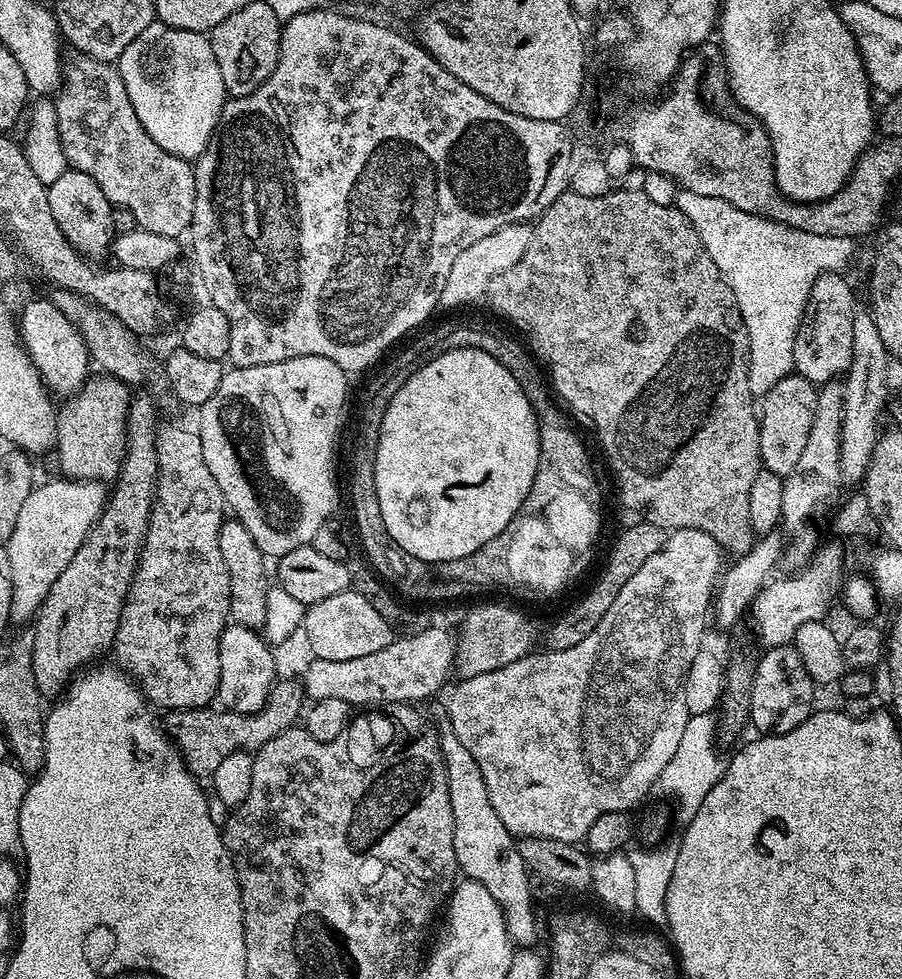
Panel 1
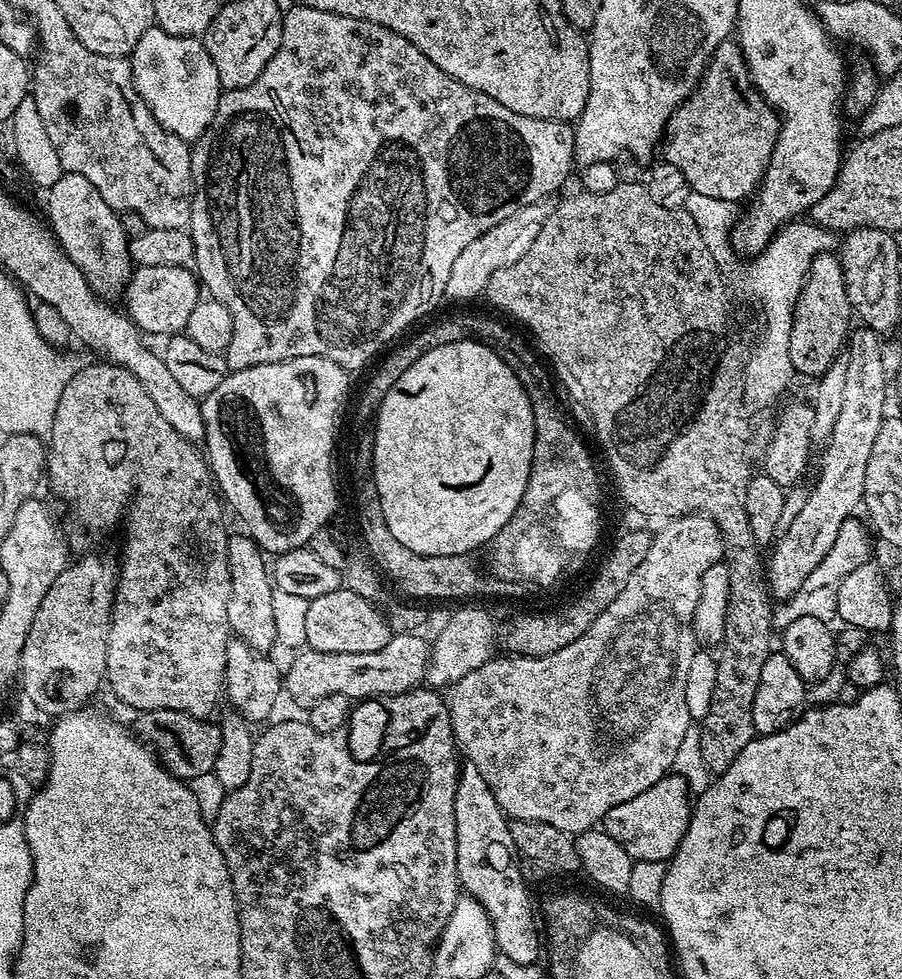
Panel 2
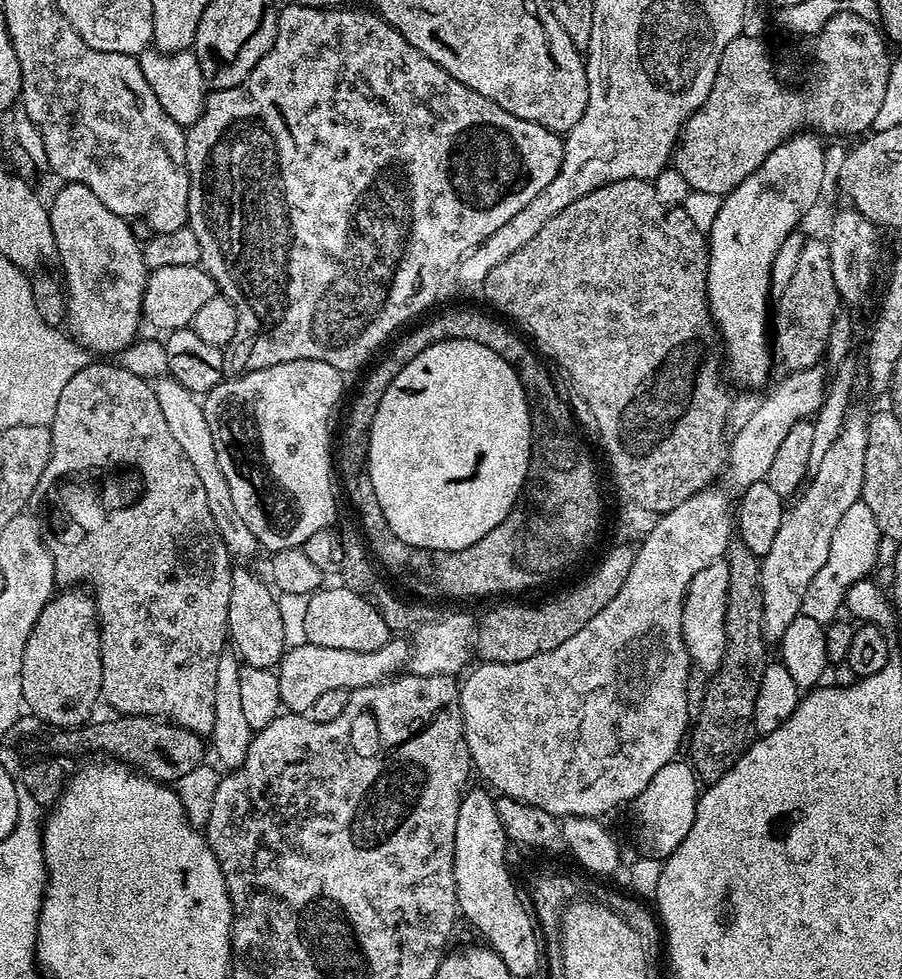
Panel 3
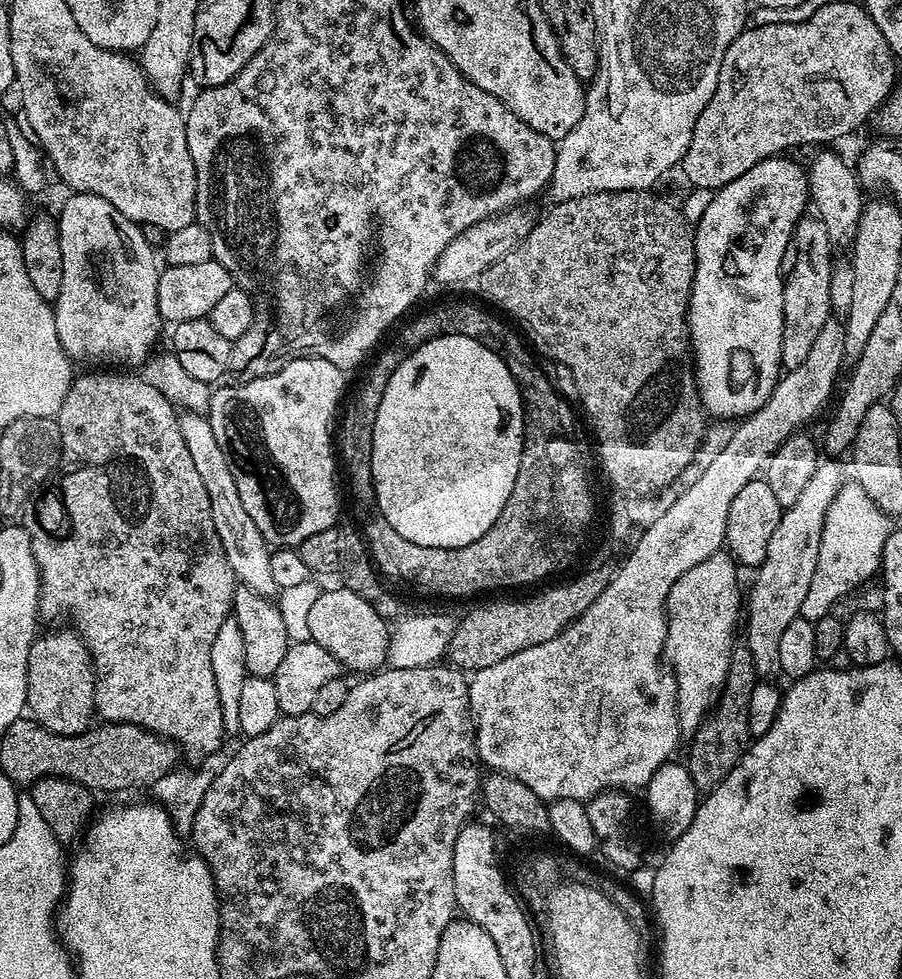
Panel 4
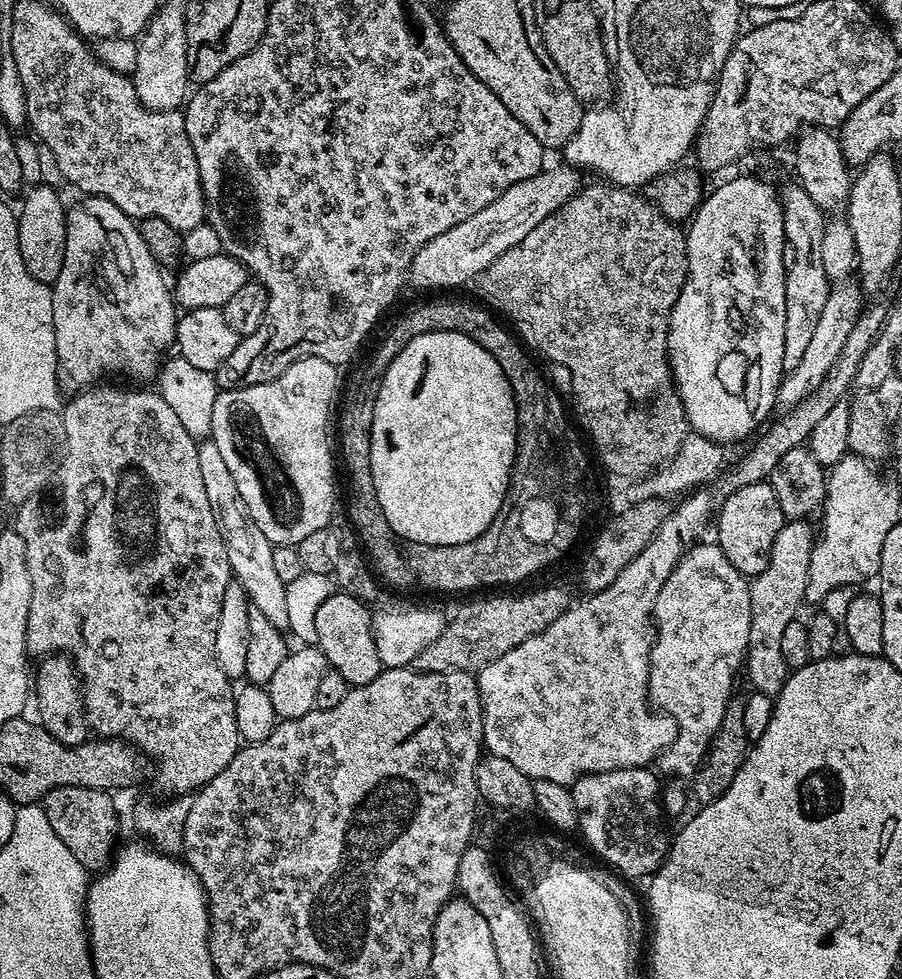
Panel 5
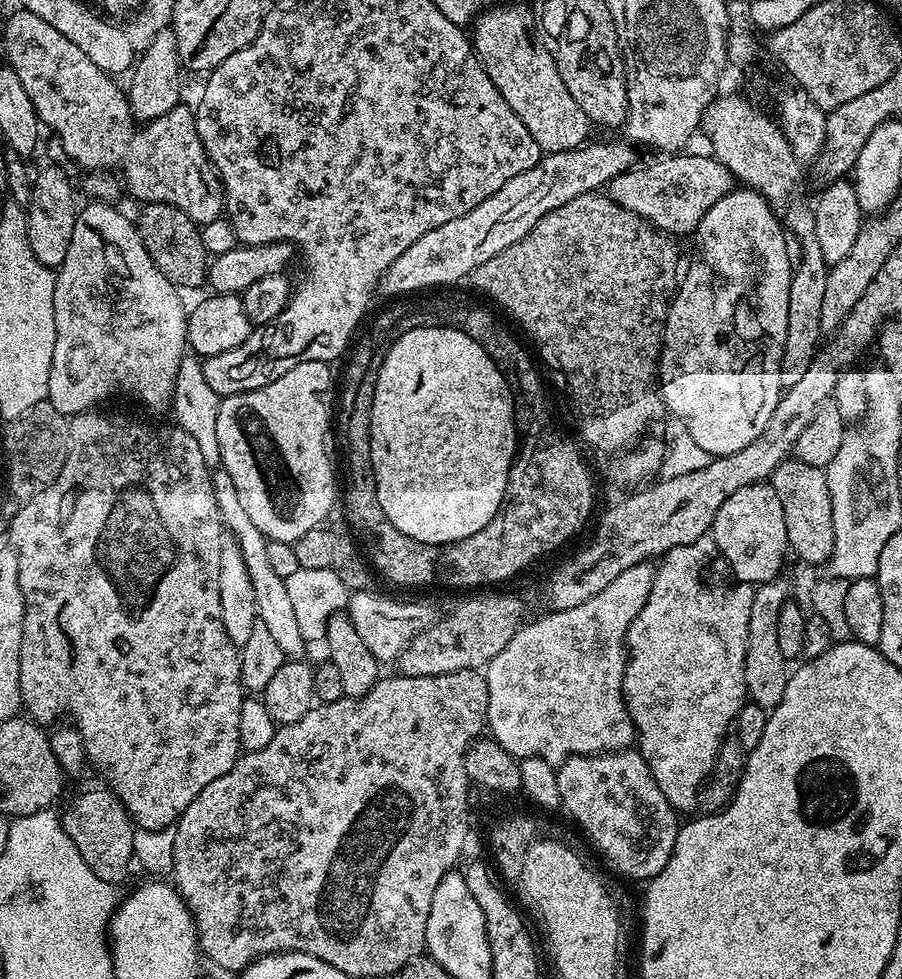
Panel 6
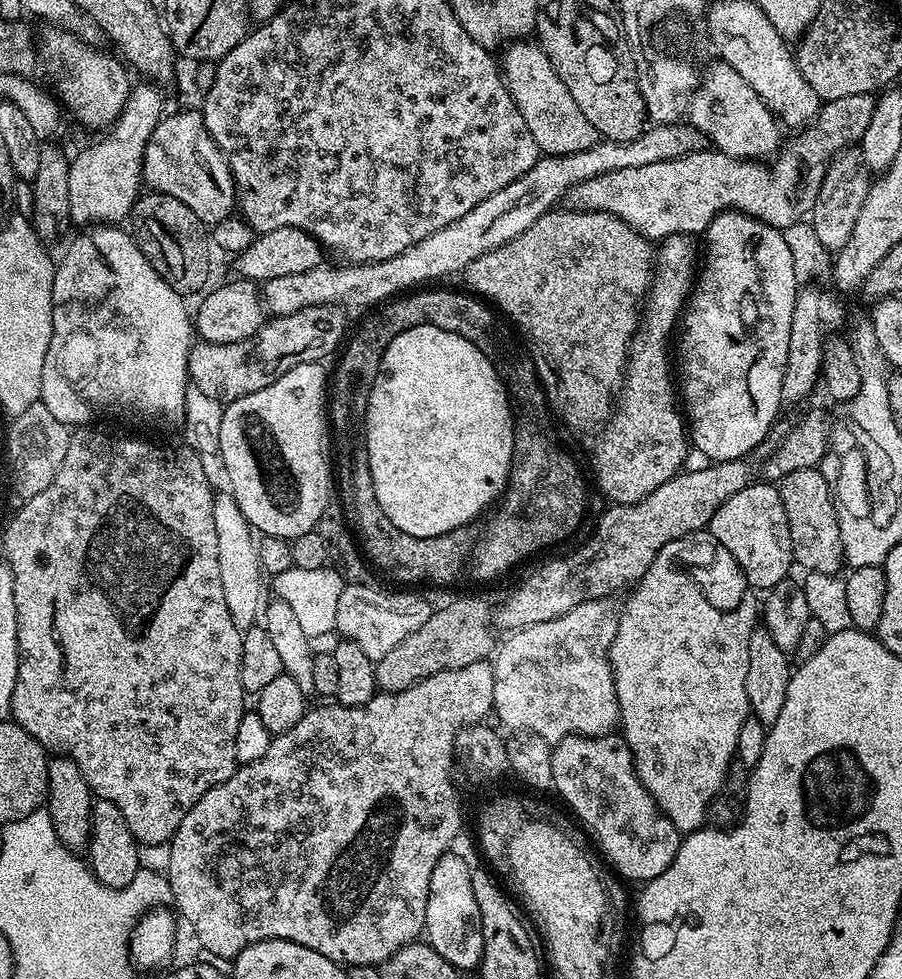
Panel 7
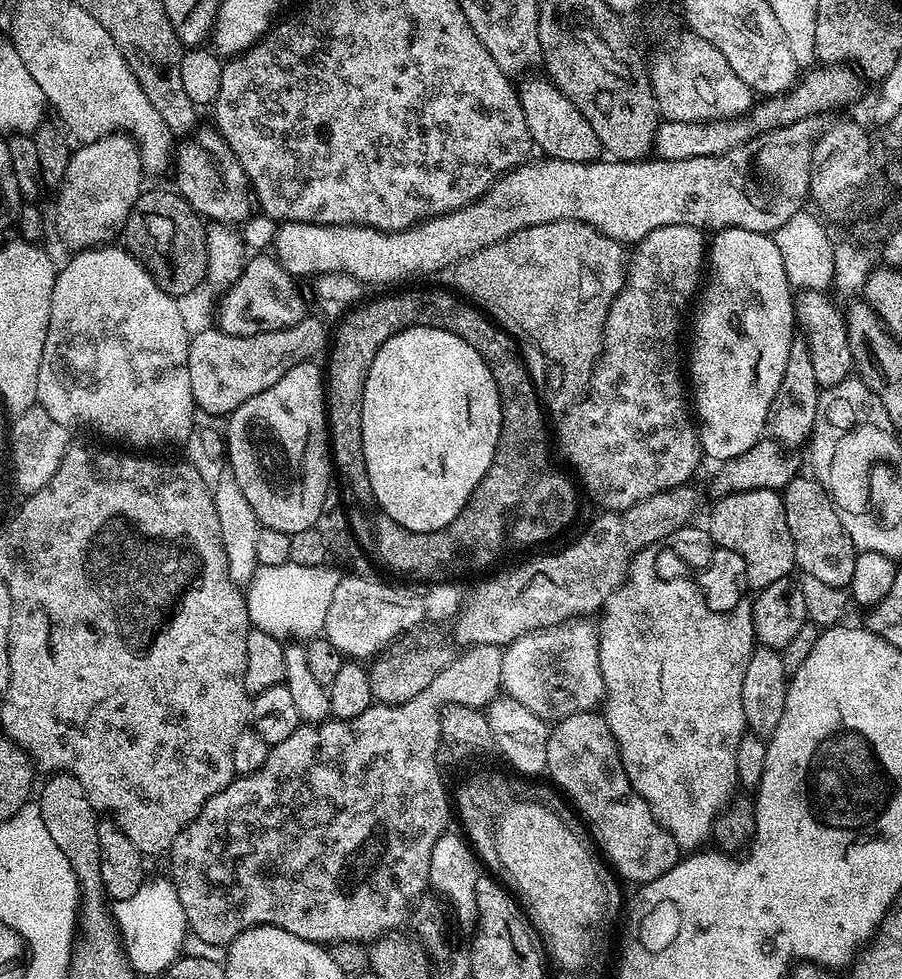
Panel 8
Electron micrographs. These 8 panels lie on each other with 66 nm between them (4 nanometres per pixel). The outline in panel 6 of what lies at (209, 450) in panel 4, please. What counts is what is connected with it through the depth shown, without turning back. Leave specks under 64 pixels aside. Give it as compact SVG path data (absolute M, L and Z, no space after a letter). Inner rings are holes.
M218 468L213 471L212 486L215 492L215 501L218 502L221 524L231 534L231 537L240 547L242 562L246 562L250 582L254 582L254 602L259 620L266 622L266 630L278 641L278 646L283 650L285 657L300 658L305 654L306 641L298 626L298 618L294 614L294 605L290 602L290 594L286 591L286 582L278 578L278 574L270 566L270 553L266 551L267 537L263 536L254 522L246 516L246 510L239 501L238 490L234 487L227 471Z

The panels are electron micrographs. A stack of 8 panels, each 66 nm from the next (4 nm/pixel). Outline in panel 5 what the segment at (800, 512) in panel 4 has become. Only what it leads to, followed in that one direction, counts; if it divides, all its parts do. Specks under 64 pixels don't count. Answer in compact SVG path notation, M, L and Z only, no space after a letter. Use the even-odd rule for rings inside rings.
M788 520L784 529L774 540L774 550L770 554L770 562L762 574L758 574L752 581L750 590L750 638L748 639L748 654L746 657L746 676L752 683L751 687L755 691L776 697L786 686L790 675L790 669L786 658L782 658L782 633L786 631L786 626L790 626L792 620L797 619L800 604L805 603L806 582L810 574L810 556L814 547L814 532L812 536L811 523L803 520Z

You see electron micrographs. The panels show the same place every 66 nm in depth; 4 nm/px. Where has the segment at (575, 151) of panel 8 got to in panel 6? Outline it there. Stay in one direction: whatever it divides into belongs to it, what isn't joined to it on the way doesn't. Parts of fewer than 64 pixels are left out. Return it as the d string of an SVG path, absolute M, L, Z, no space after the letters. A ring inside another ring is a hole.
M527 3L487 9L476 17L470 39L486 74L490 74L490 82L498 86L506 106L522 118L522 126L530 130L541 153L574 150L589 139L588 115L574 102L566 82L562 82L562 74L558 74L558 66L554 66L554 58L534 35L534 17Z

